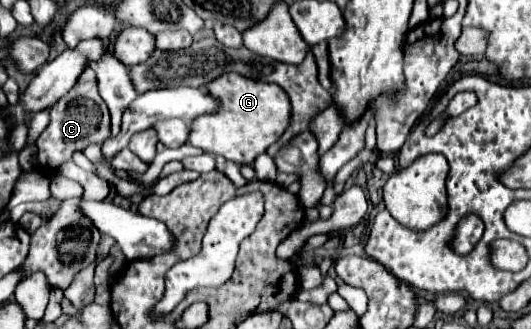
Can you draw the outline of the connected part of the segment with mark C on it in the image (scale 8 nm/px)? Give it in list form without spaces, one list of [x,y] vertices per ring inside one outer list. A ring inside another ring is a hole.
[[[87,68],[75,88],[67,92],[53,108],[51,108],[51,122],[37,138],[38,164],[41,173],[55,174],[63,162],[67,162],[75,150],[83,150],[89,142],[103,142],[111,136],[111,124],[109,124],[109,110],[103,98],[97,92],[97,78],[91,68]],[[79,102],[79,104],[75,104]],[[50,171],[50,172],[46,172]]]

